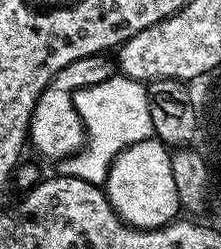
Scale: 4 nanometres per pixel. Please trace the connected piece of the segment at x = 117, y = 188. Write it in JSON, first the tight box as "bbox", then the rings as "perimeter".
{"bbox":[106,136,181,230],"perimeter":[[[153,136],[138,144],[130,144],[130,148],[123,150],[112,161],[106,183],[106,202],[111,213],[113,210],[121,218],[121,223],[135,226],[138,230],[157,230],[160,226],[167,226],[181,213],[178,192],[174,186],[171,158],[169,147]]]}

